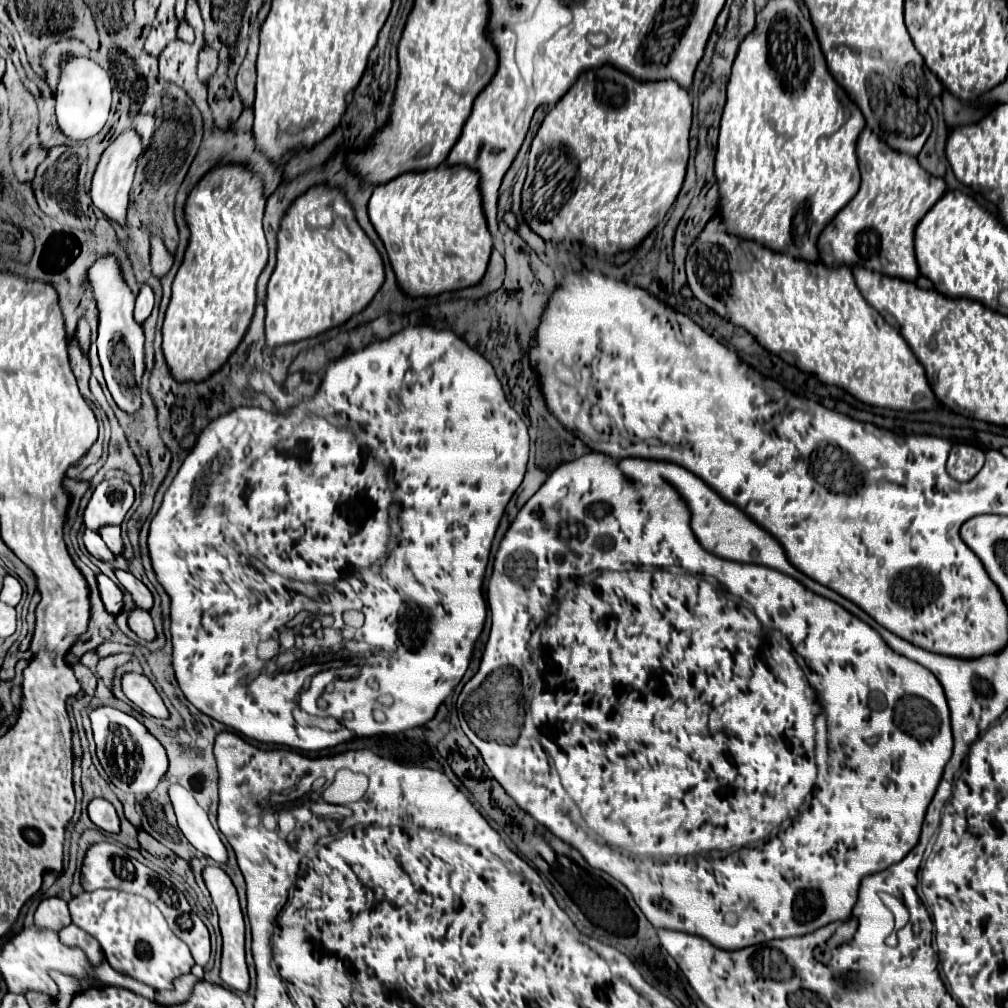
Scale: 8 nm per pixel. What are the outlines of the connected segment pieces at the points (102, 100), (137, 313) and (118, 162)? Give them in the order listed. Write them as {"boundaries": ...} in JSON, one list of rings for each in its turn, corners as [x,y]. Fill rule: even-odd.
{"boundaries":[[[[66,58],[62,64],[62,78],[56,92],[56,116],[58,126],[72,142],[82,142],[92,136],[96,136],[110,112],[110,100],[112,100],[112,84],[110,76],[104,68],[100,68],[90,58]]],[[[142,286],[140,288],[140,294],[136,298],[136,308],[134,308],[134,320],[142,326],[146,322],[146,318],[150,316],[152,312],[152,306],[154,306],[154,294],[152,294],[152,288],[150,286]]],[[[124,132],[124,136],[118,136],[104,152],[104,156],[100,158],[100,164],[94,172],[92,178],[92,202],[94,206],[112,222],[124,226],[126,224],[126,208],[128,208],[128,192],[132,186],[132,178],[134,178],[134,170],[138,164],[138,156],[142,154],[142,142],[140,136],[136,136],[136,132]]]]}

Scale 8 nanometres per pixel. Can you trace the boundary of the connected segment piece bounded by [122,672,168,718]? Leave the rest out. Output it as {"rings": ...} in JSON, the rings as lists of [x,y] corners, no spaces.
{"rings":[[[128,672],[122,676],[122,690],[130,702],[134,702],[138,708],[142,708],[146,714],[154,718],[168,718],[168,710],[152,686],[152,682],[144,674]]]}

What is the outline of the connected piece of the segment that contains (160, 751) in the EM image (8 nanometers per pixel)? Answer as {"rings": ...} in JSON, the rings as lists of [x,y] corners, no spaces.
{"rings":[[[100,706],[92,710],[90,722],[94,730],[98,760],[112,784],[124,792],[150,794],[168,770],[168,756],[164,746],[148,732],[148,728],[140,720],[110,706]]]}

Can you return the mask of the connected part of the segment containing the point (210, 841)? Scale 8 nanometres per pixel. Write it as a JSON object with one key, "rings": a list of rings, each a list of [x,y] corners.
{"rings":[[[172,784],[168,794],[170,794],[172,806],[174,806],[176,818],[178,818],[178,826],[182,830],[182,834],[186,836],[186,840],[196,850],[200,850],[204,856],[212,858],[218,864],[226,864],[226,860],[228,860],[226,848],[224,848],[218,832],[210,824],[206,810],[196,802],[194,794],[180,784]]]}

